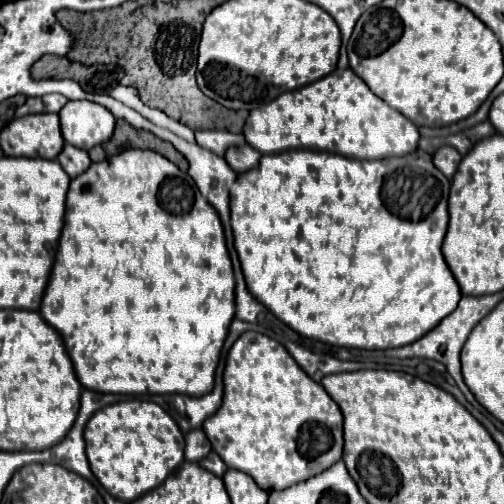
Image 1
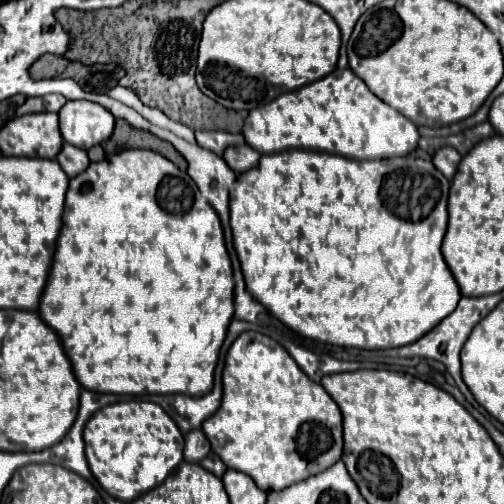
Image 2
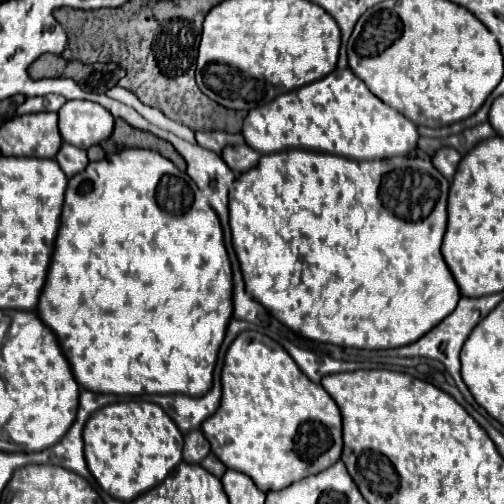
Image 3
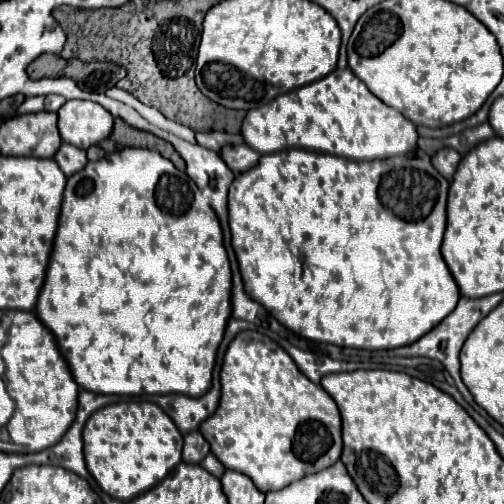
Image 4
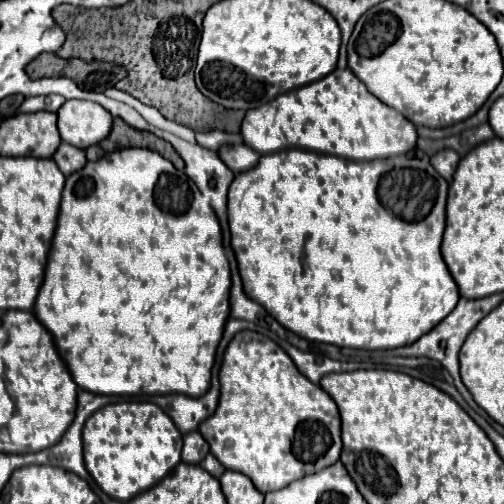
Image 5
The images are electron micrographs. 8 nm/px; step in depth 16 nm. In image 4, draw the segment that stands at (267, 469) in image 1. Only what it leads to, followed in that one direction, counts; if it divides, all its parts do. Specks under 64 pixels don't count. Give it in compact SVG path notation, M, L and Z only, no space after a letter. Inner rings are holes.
M252 330L238 332L224 354L220 384L220 404L216 412L200 424L200 432L208 440L210 452L226 468L250 476L250 480L260 492L266 494L272 490L286 488L302 476L316 474L338 462L342 452L342 422L336 402L324 392L324 388L320 388L320 384L312 384L296 368L296 364L292 364L292 358L268 336L262 336L260 332Z

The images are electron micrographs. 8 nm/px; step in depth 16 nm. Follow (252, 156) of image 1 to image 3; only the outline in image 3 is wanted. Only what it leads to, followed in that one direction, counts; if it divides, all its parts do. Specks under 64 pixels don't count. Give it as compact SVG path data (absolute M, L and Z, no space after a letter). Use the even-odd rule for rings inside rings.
M246 144L228 146L228 148L224 148L224 152L220 156L228 164L228 168L232 168L232 172L236 172L236 174L246 172L248 168L254 168L260 160L260 154L256 150L252 150L250 146L246 146Z

